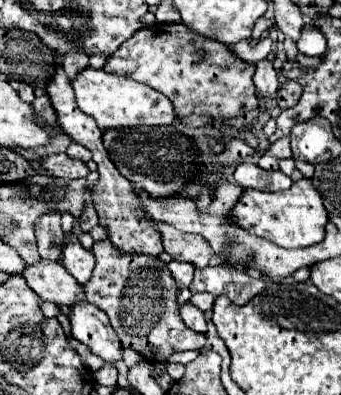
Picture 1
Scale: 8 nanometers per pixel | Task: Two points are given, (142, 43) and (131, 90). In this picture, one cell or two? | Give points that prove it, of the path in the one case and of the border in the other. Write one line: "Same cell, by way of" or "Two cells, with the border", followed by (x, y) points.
Two cells, with the border (104, 68), (104, 71), (112, 75), (134, 79), (134, 81), (139, 81), (159, 91), (170, 99), (177, 116)

